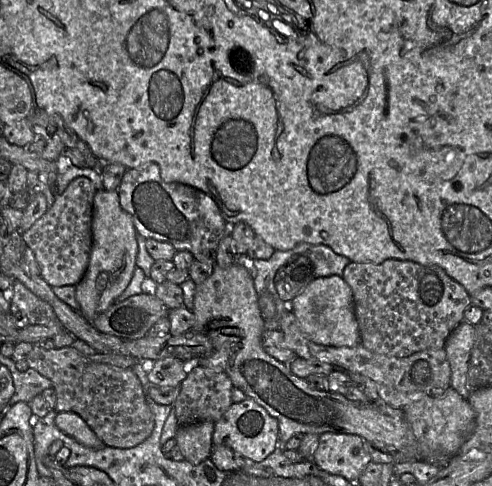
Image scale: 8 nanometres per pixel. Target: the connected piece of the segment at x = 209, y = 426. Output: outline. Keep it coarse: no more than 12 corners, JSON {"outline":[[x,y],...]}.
{"outline":[[215,422],[179,425],[175,440],[193,465],[211,457]]}

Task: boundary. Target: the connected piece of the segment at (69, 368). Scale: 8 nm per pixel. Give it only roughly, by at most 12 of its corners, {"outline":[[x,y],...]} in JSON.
{"outline":[[34,344],[54,410],[132,448],[154,415],[131,368]]}

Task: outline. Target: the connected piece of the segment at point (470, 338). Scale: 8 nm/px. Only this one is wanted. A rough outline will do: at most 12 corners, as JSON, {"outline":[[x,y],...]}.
{"outline":[[464,320],[444,346],[451,387],[466,399],[474,325]]}

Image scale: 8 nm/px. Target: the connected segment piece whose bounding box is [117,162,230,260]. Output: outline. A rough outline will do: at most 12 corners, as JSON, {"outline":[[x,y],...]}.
{"outline":[[155,162],[117,192],[145,239],[195,259],[230,231],[209,195],[164,182]]}

